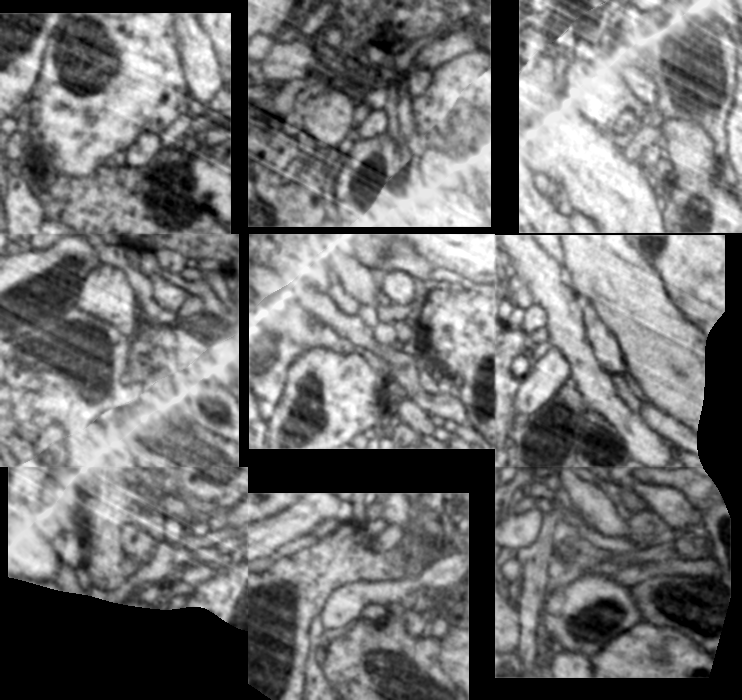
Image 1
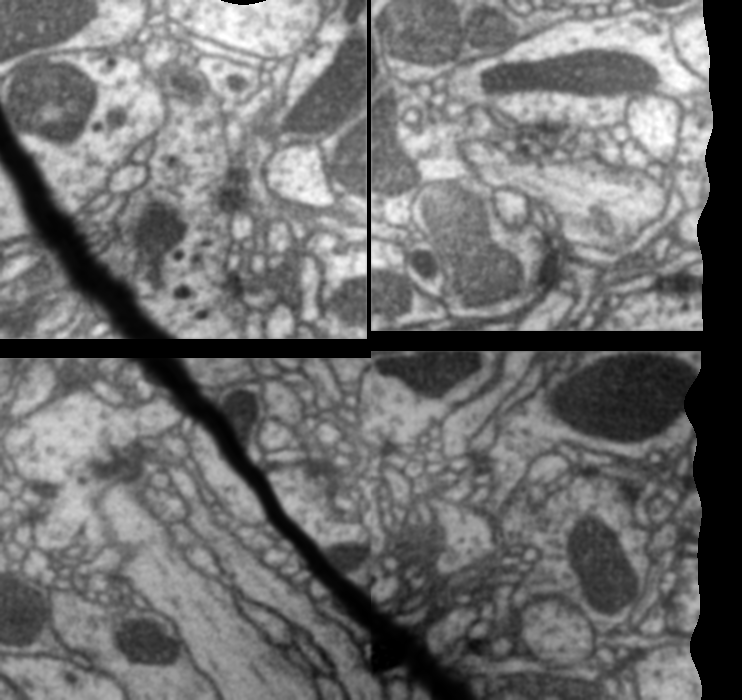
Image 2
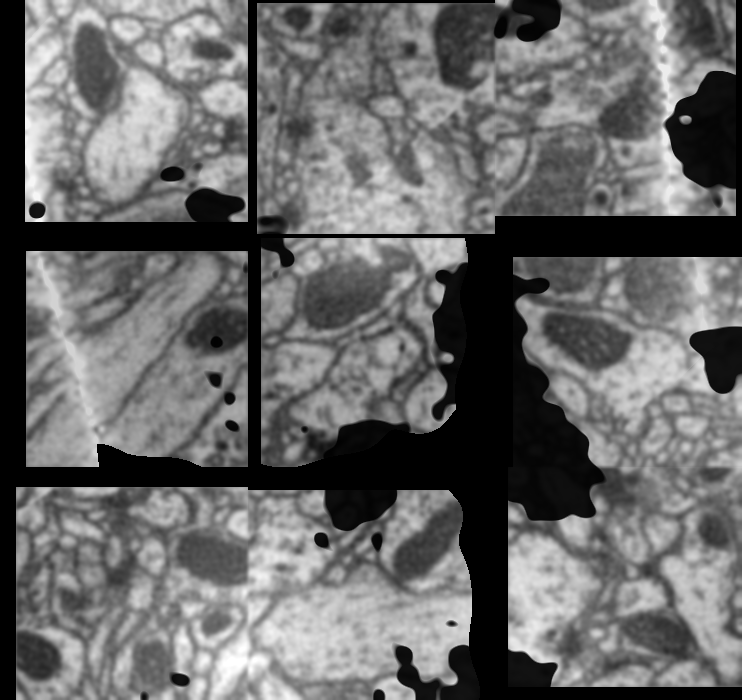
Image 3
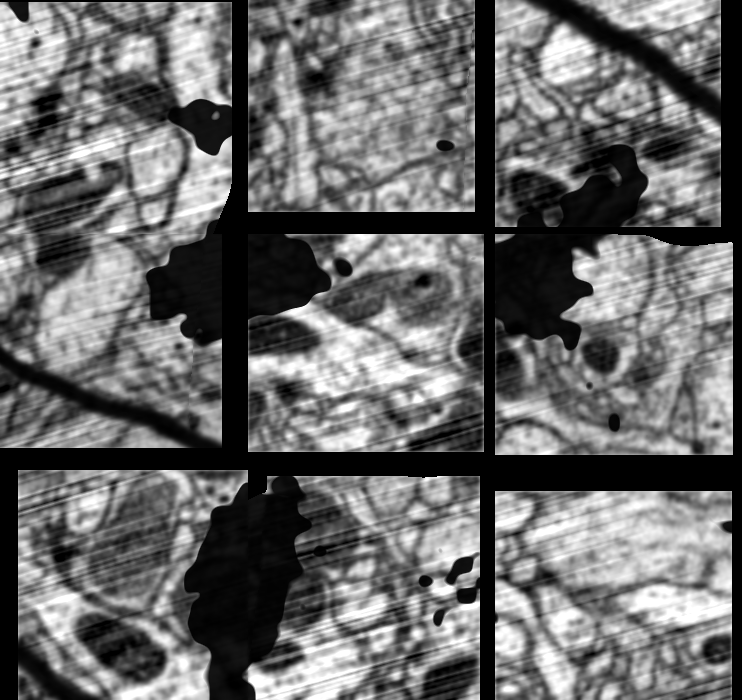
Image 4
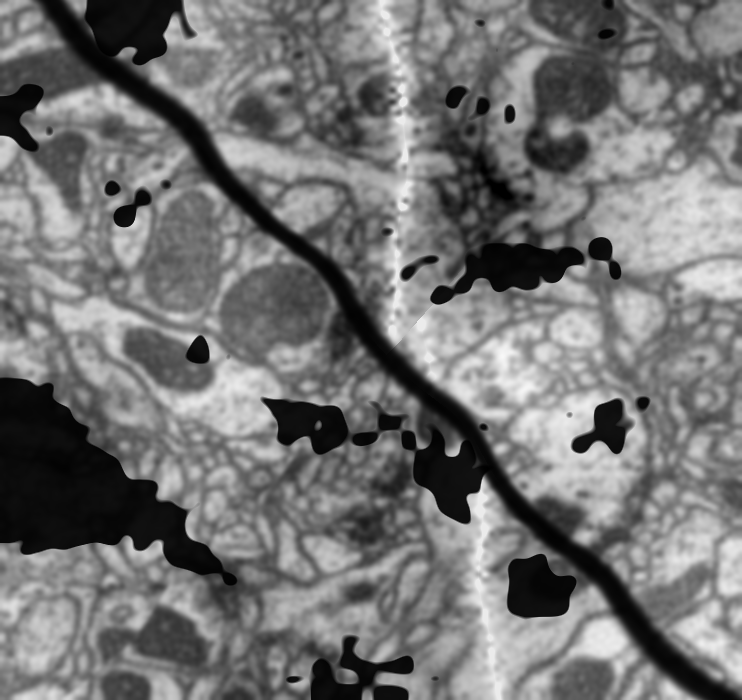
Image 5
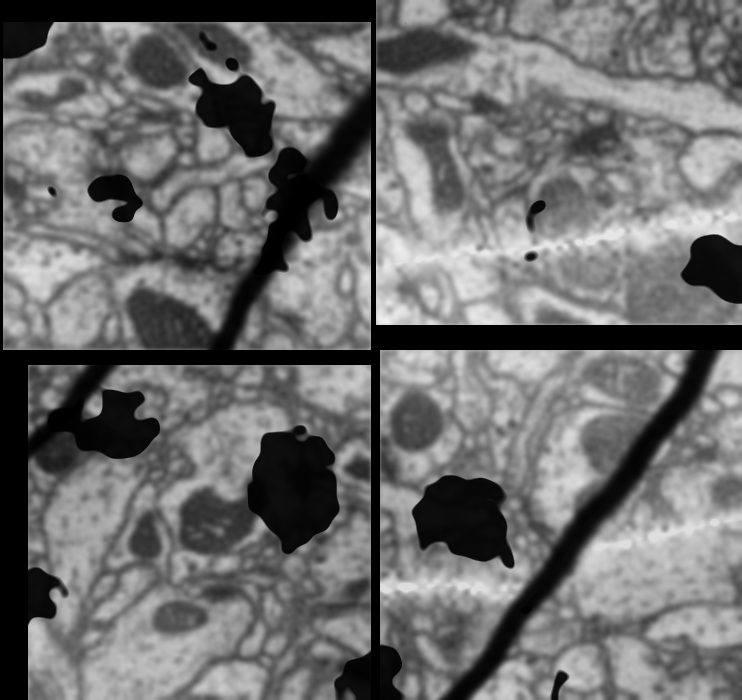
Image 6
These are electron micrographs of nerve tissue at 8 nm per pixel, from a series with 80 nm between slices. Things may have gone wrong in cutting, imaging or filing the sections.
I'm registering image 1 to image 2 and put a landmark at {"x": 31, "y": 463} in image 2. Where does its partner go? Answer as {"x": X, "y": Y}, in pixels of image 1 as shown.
{"x": 543, "y": 64}

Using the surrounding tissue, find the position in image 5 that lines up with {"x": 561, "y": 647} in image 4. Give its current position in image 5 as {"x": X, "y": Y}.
{"x": 633, "y": 329}

